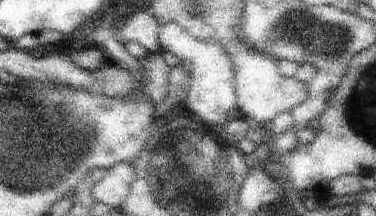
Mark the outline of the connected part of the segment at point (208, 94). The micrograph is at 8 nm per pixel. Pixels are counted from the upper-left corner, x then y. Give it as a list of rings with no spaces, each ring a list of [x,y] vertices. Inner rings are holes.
[[[162,20],[158,22],[158,42],[162,52],[170,52],[178,60],[188,60],[190,62],[190,84],[186,90],[186,106],[196,114],[196,120],[202,120],[206,126],[222,126],[232,118],[232,112],[238,110],[236,106],[236,90],[234,90],[234,68],[224,52],[224,46],[220,40],[208,38],[208,40],[196,40],[188,36],[178,22],[172,20]]]

